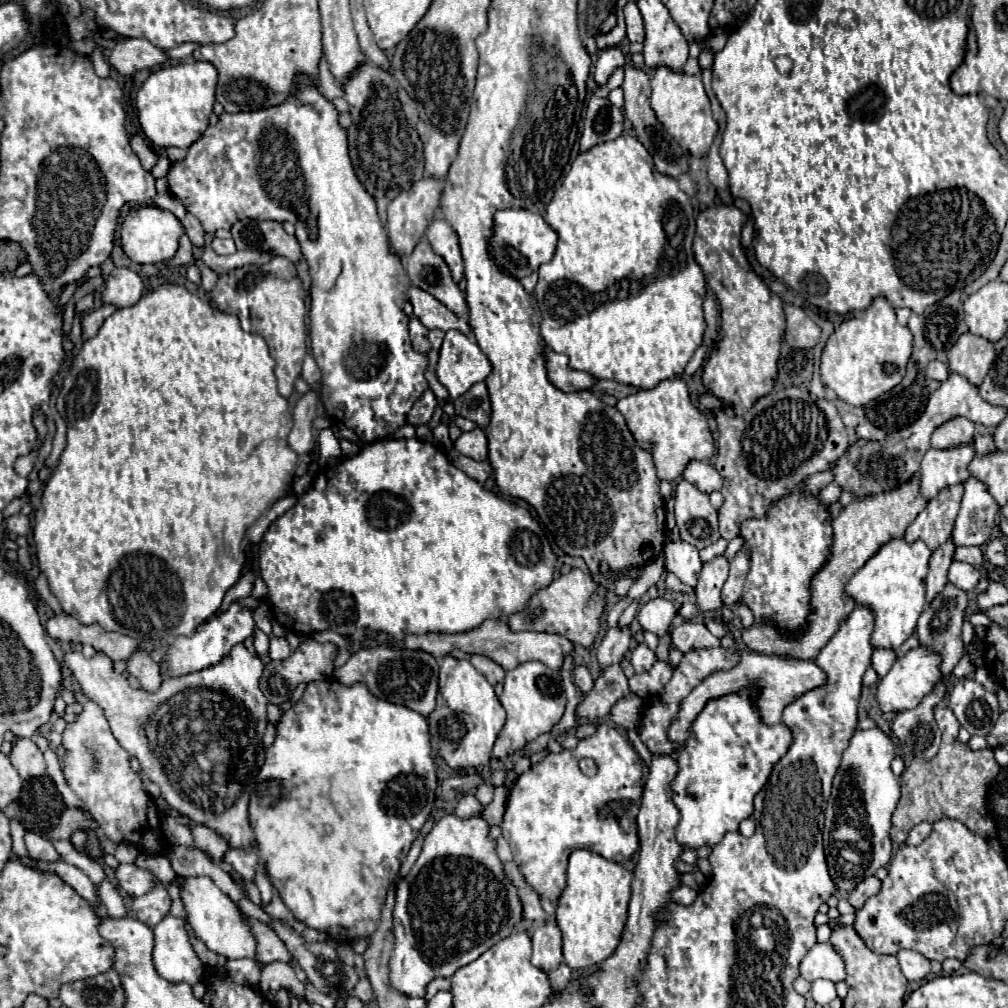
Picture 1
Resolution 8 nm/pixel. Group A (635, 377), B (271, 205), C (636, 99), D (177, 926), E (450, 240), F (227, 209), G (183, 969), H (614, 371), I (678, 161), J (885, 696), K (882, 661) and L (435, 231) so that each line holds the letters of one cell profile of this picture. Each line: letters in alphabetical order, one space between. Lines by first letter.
A H
B F
C I
D G
E L
J
K

